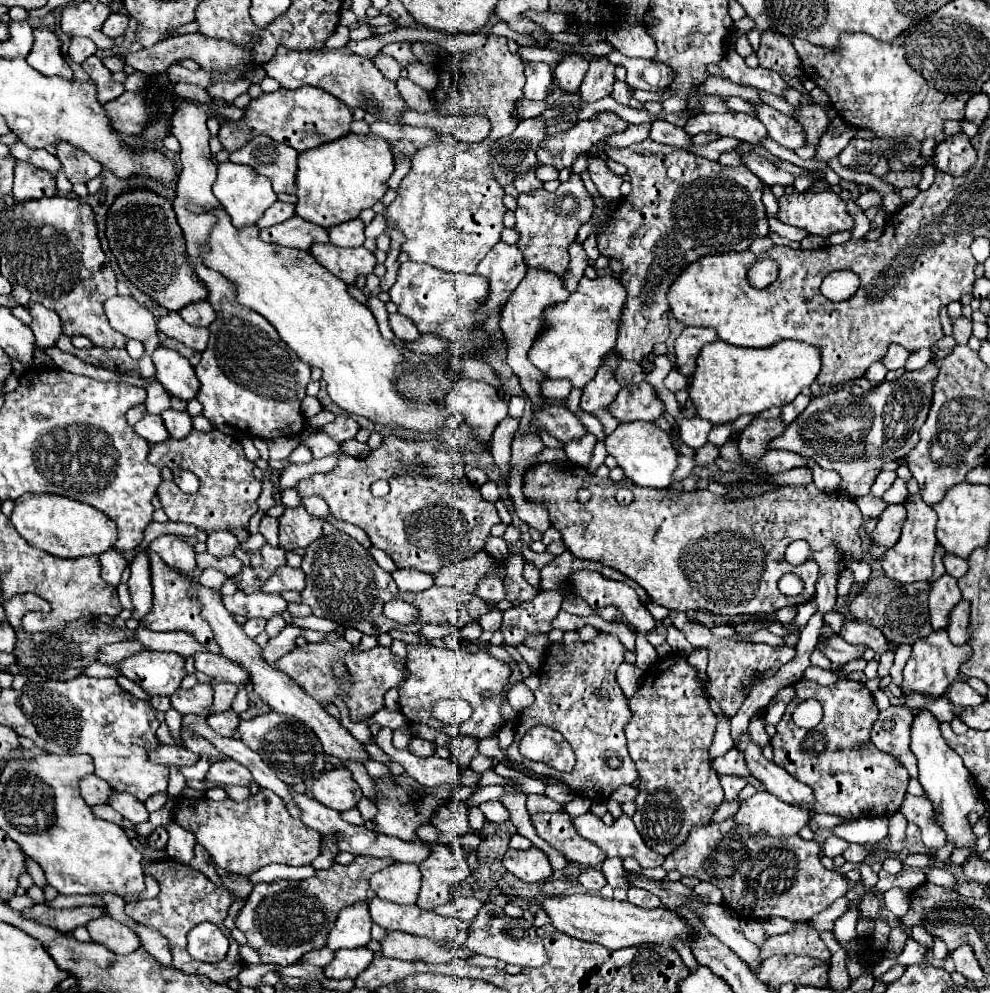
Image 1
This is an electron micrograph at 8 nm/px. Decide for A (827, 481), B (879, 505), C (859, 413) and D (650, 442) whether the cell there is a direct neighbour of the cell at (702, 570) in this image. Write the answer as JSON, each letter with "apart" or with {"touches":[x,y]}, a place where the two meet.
{"A":{"touches":[830,491]},"B":{"touches":[859,508]},"C":{"touches":[846,493]},"D":{"touches":[652,487]}}

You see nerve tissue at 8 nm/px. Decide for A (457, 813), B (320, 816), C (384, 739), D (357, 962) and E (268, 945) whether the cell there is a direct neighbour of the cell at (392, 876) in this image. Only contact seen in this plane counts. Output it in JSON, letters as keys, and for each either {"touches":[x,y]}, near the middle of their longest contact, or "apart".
{"A":"apart","B":{"touches":[405,862]},"C":"apart","D":"apart","E":{"touches":[372,874]}}

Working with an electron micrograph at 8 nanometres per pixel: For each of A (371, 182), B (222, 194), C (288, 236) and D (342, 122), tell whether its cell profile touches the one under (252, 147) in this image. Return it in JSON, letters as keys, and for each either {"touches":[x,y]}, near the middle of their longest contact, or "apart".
{"A":{"touches":[295,174]},"B":{"touches":[256,172]},"C":"apart","D":{"touches":[270,138]}}

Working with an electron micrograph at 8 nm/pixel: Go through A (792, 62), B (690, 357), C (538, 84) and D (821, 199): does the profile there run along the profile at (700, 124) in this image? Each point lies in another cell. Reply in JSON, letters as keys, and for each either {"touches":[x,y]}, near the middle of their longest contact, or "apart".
{"A":"apart","B":"apart","C":"apart","D":"apart"}

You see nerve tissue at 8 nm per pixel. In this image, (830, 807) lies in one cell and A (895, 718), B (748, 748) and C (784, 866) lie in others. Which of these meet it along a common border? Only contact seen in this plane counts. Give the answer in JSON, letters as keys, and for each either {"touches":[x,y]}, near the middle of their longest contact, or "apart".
{"A":{"touches":[886,751]},"B":{"touches":[797,780]},"C":"apart"}

